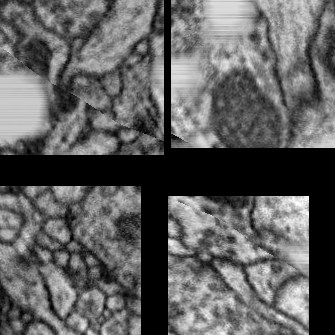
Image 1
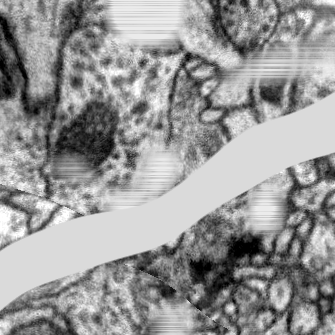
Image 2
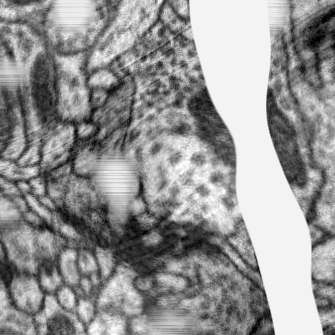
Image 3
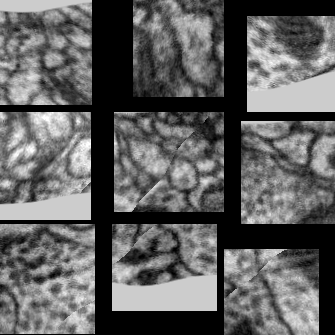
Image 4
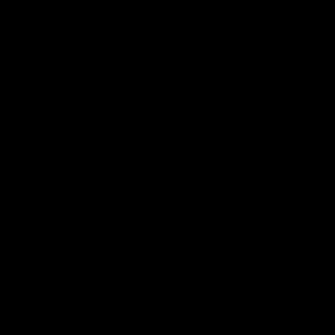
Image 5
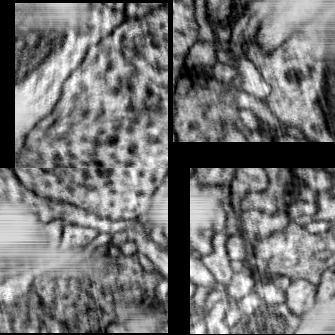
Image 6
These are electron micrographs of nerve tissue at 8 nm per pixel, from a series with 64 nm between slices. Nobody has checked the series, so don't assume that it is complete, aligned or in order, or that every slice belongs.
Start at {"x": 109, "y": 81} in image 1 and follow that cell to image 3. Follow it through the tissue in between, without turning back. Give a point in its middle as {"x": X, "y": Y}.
{"x": 100, "y": 98}

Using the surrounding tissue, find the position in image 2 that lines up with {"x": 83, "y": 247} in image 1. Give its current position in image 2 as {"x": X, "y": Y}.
{"x": 254, "y": 237}

